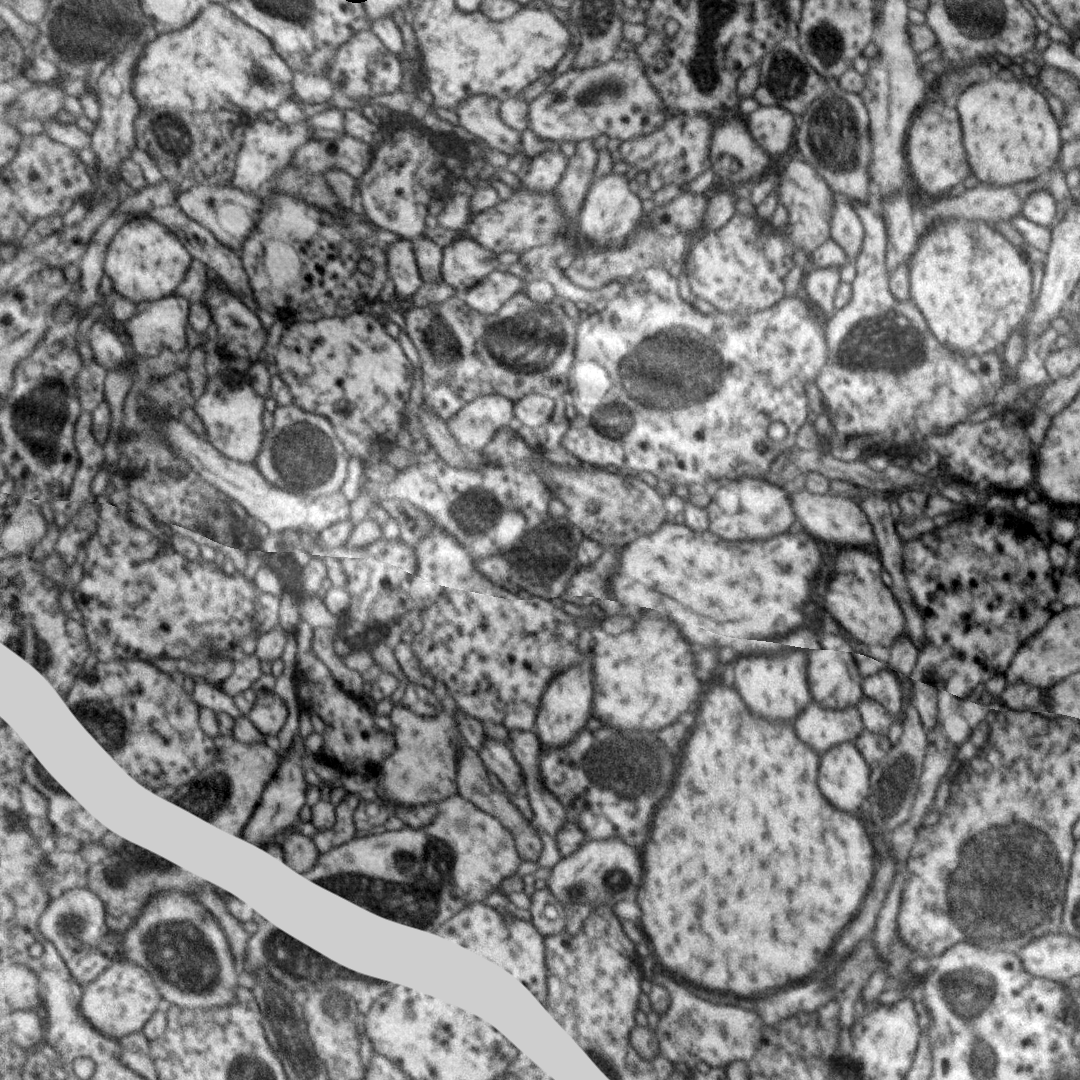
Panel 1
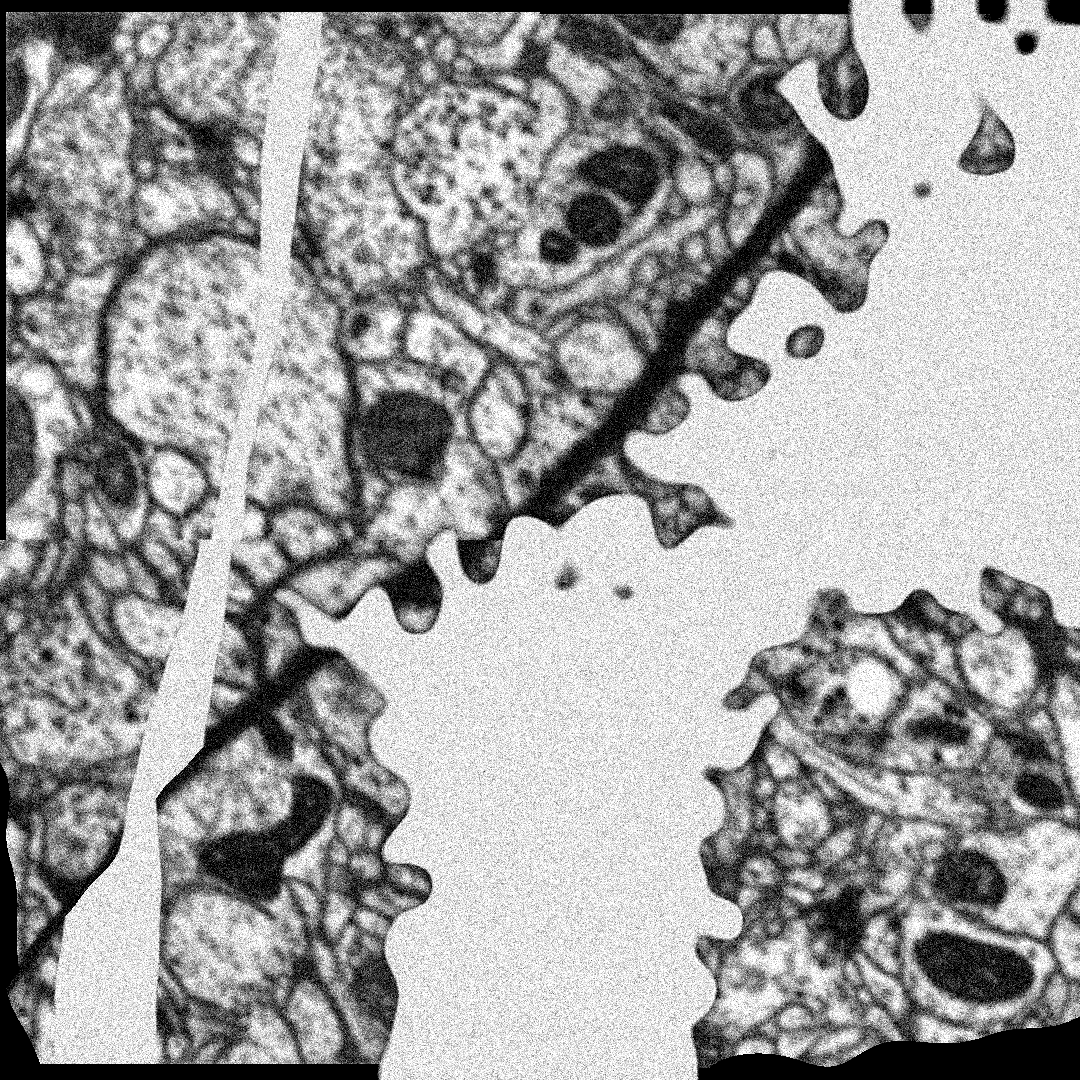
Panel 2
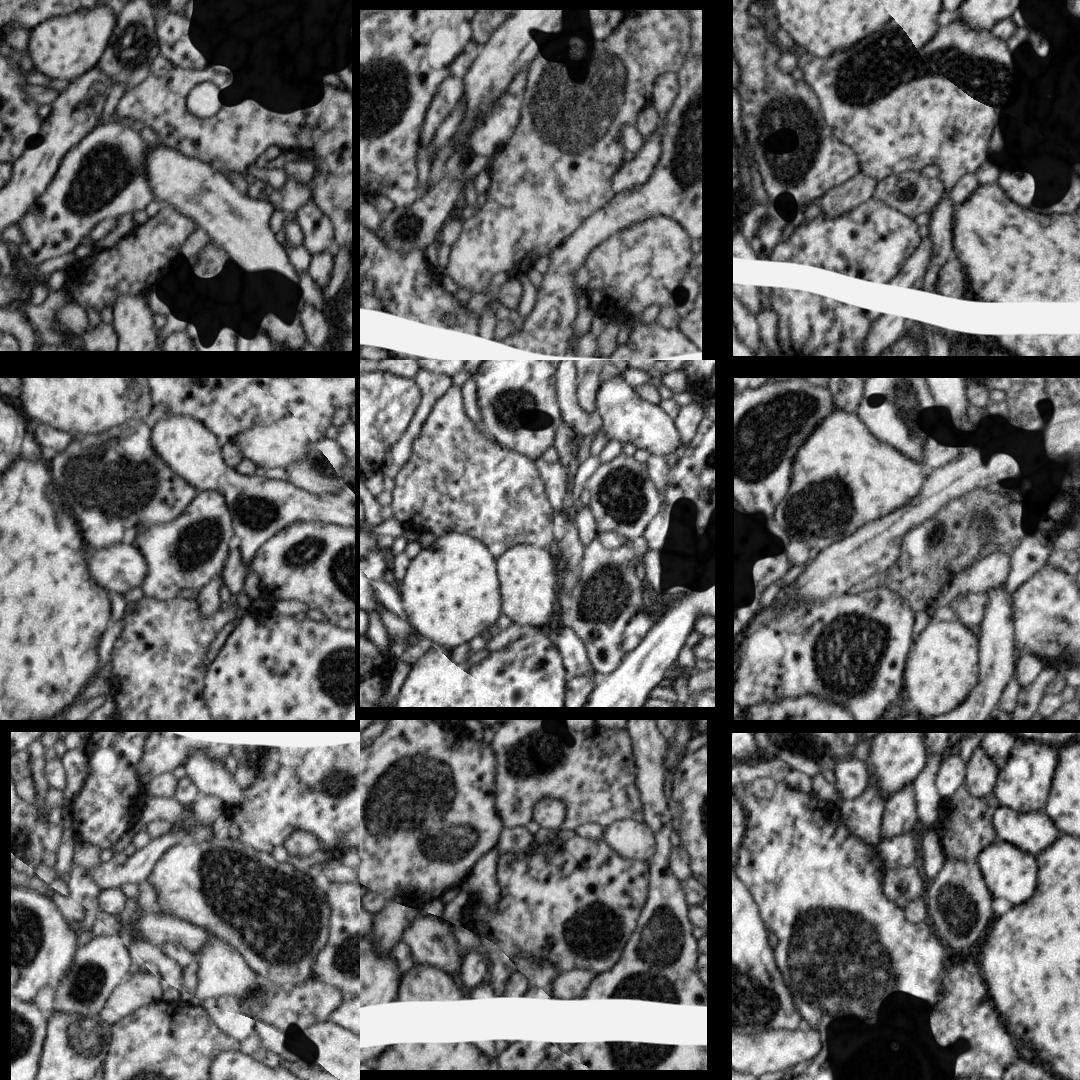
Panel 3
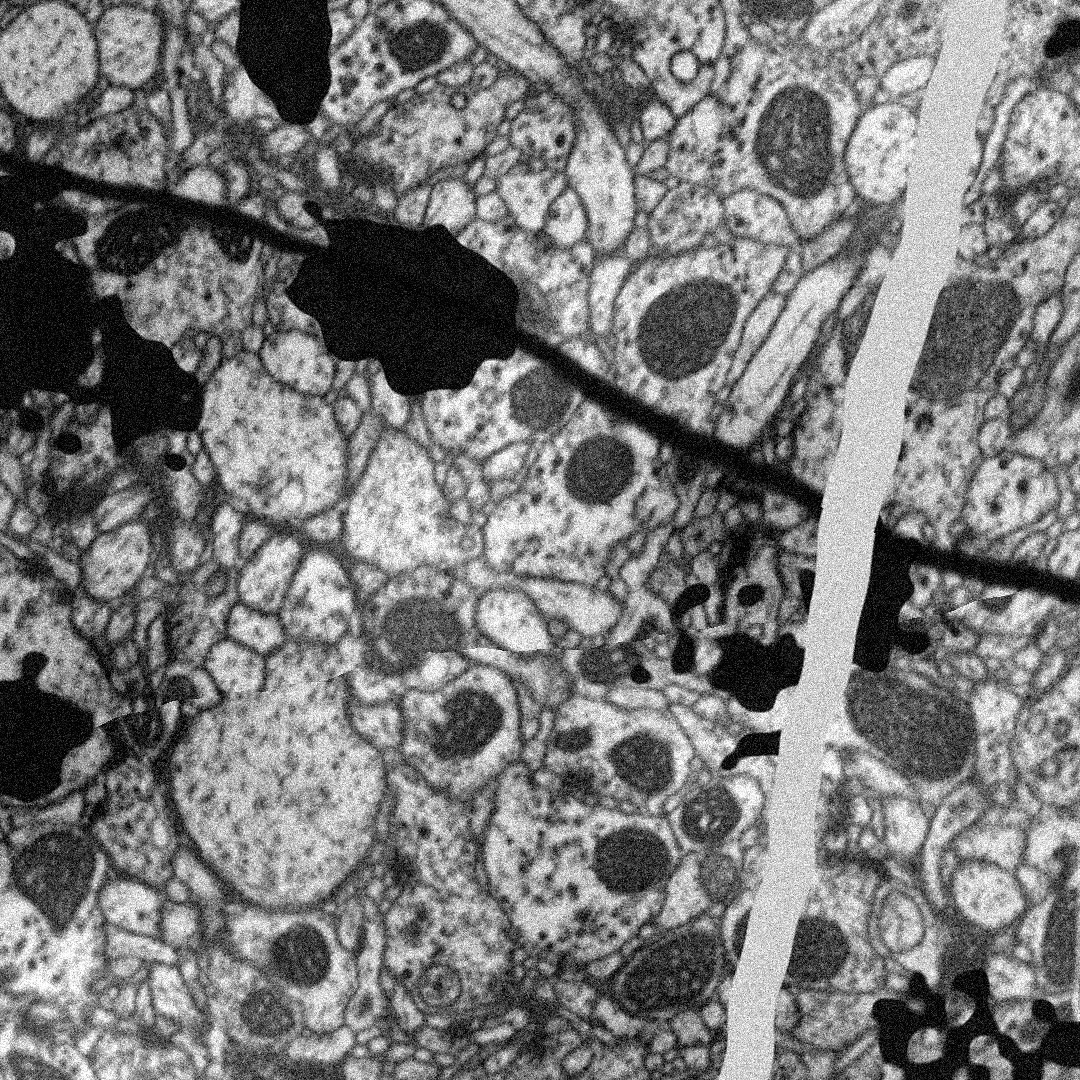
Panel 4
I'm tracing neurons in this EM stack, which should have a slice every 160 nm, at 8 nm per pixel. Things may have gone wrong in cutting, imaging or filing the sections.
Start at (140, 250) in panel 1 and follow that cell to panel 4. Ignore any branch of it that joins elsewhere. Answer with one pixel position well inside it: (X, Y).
(886, 147)

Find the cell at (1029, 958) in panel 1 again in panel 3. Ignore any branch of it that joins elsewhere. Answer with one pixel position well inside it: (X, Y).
(772, 1051)

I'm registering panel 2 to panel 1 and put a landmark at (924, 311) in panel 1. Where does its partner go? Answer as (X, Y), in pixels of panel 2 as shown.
(253, 911)

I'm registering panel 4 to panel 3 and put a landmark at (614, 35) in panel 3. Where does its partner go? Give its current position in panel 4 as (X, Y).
(1000, 267)

